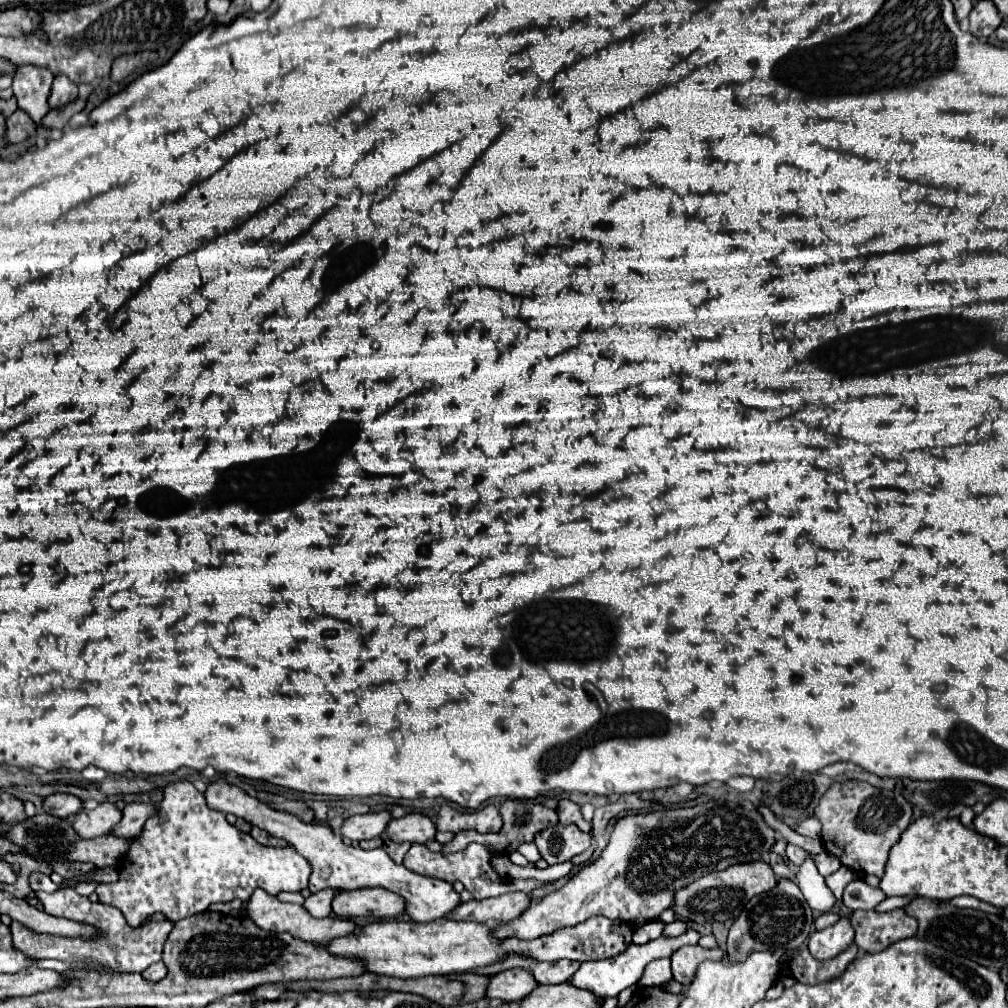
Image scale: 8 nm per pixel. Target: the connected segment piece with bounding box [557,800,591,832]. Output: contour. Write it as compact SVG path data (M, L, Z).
M561 800L557 812L559 812L559 824L563 824L563 826L575 824L581 832L591 832L591 824L581 816L581 808L575 802Z

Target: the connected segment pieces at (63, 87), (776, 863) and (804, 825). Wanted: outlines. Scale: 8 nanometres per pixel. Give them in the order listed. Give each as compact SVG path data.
M55 76L51 96L49 96L49 106L51 108L65 106L75 98L77 98L77 84L71 82L67 76Z
M771 852L771 854L769 854L769 858L771 858L769 866L773 868L773 872L775 872L775 876L777 876L777 878L793 878L793 874L789 872L789 868L787 868L785 860L783 860L779 854Z
M809 816L807 820L801 820L793 826L793 830L801 836L809 836L809 838L819 838L821 836L821 822L815 816Z

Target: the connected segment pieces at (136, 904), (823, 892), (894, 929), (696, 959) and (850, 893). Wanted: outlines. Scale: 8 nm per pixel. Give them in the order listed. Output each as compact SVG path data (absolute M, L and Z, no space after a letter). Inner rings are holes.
M187 780L169 784L163 794L165 796L159 802L157 812L145 822L143 832L129 844L129 850L125 854L129 862L121 864L119 880L115 884L97 886L99 902L119 908L131 928L139 928L153 914L163 914L167 920L177 922L185 916L207 910L213 902L231 902L235 898L241 898L245 902L255 888L263 888L271 896L277 896L283 890L299 892L307 888L311 868L295 848L269 848L257 844L251 834L239 832L235 826L231 826L225 820L225 814L209 810L205 796Z
M809 858L803 862L803 866L799 866L797 876L795 876L797 886L801 888L807 904L811 906L811 910L815 912L827 912L833 908L835 904L835 896L833 892L827 888L825 878L821 878L821 874L817 874L815 862Z
M897 908L891 912L853 912L851 924L855 930L855 942L863 952L881 952L889 944L903 938L911 938L917 932L917 920L907 916L903 908Z
M683 946L671 956L673 978L687 986L693 980L693 974L703 960L721 960L725 952L721 948L701 948L701 946Z
M865 880L849 882L843 892L843 904L849 910L873 910L885 898L887 896L881 892L881 888L869 886Z

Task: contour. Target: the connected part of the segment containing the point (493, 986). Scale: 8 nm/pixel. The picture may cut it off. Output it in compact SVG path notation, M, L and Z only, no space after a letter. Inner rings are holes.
M513 968L513 970L505 970L505 972L499 972L499 974L491 976L485 996L491 998L491 1000L499 998L503 1002L519 1002L535 986L537 986L537 982L533 980L529 970Z

